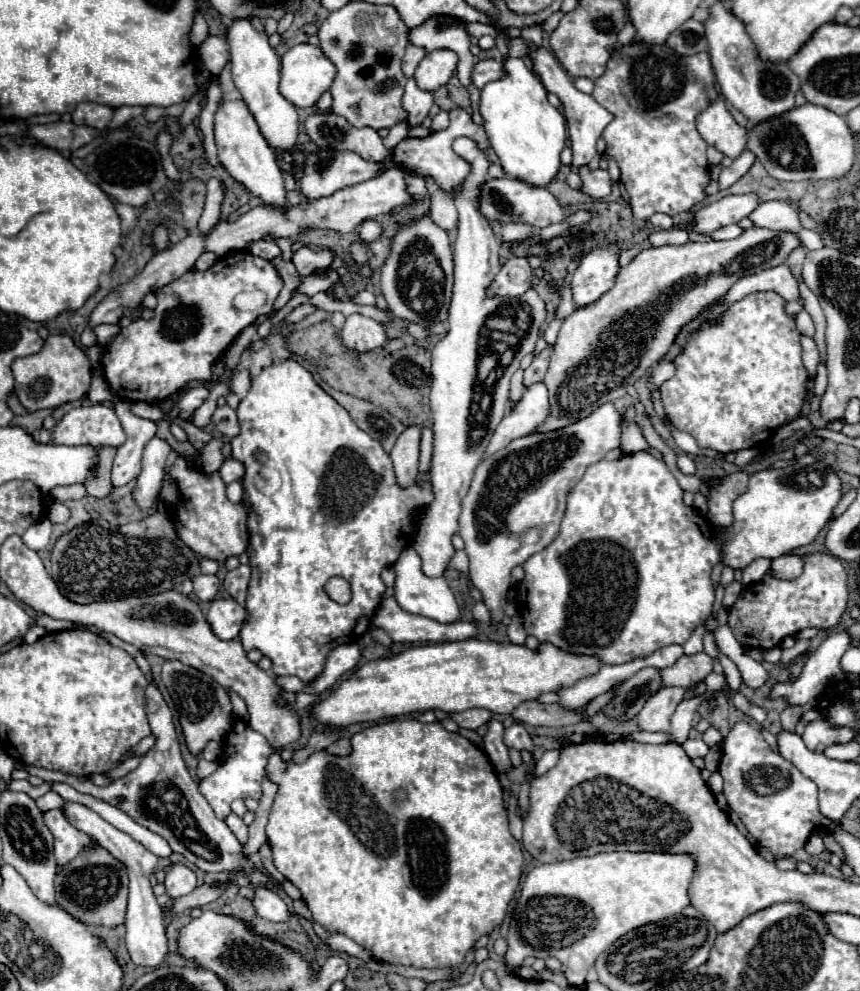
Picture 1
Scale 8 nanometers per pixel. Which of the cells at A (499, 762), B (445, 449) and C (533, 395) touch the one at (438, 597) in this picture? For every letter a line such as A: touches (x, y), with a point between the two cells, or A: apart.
A: apart
B: touches (421, 565)
C: apart

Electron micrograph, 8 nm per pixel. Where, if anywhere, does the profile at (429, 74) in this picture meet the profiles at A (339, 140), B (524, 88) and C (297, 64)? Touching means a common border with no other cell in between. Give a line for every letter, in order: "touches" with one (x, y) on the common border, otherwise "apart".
A: apart
B: apart
C: apart

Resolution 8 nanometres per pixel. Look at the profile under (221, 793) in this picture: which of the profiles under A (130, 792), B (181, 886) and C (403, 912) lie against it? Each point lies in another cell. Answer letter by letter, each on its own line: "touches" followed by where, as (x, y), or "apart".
A: touches (208, 803)
B: apart
C: touches (266, 764)

